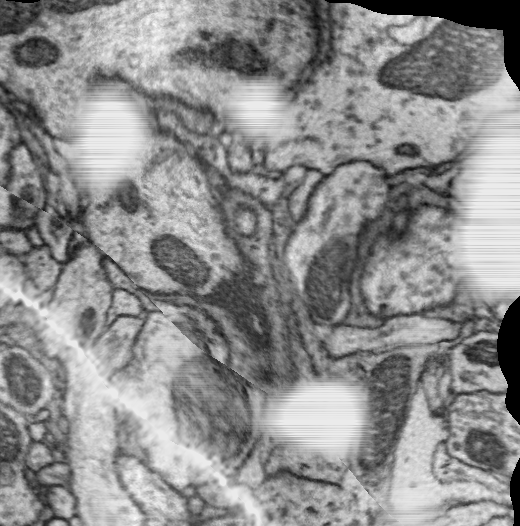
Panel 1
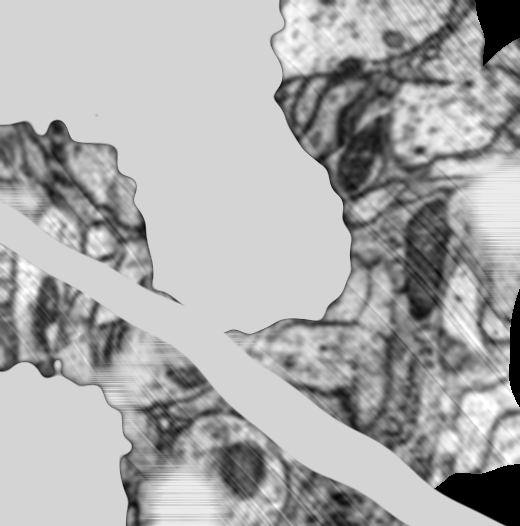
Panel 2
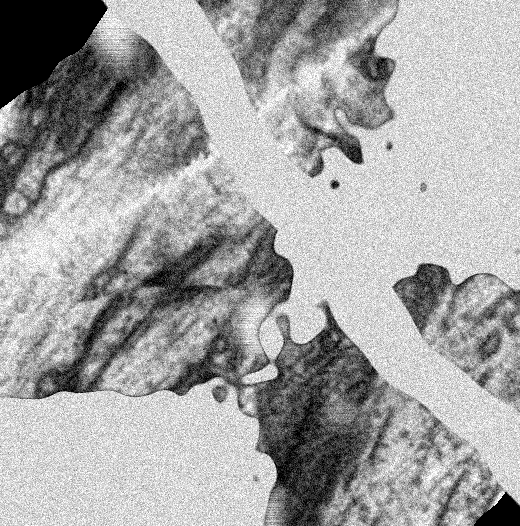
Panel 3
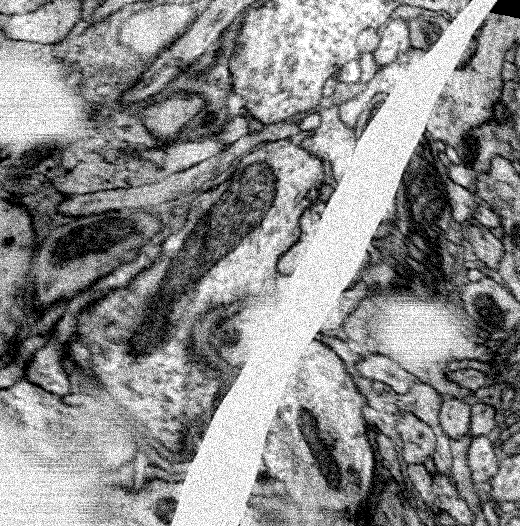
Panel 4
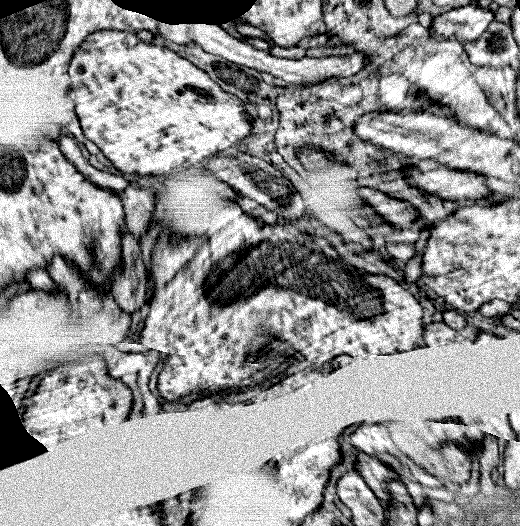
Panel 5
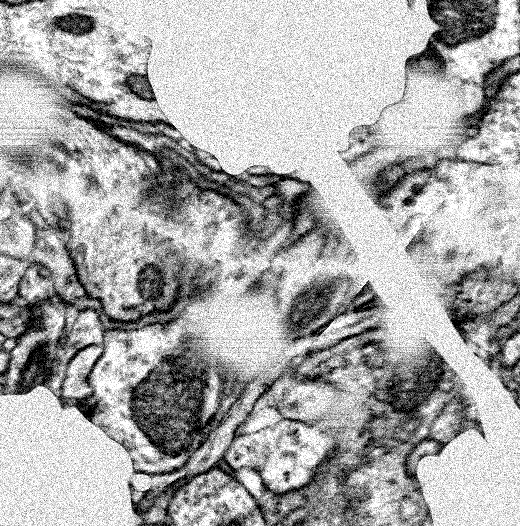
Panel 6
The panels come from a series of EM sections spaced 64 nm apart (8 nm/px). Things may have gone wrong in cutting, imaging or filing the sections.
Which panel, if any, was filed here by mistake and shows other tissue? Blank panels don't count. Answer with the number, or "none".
3

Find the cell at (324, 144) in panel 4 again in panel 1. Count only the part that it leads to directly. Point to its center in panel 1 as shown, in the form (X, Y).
(167, 516)

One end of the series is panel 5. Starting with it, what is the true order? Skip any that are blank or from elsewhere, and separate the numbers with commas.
5, 4, 6, 2, 1

